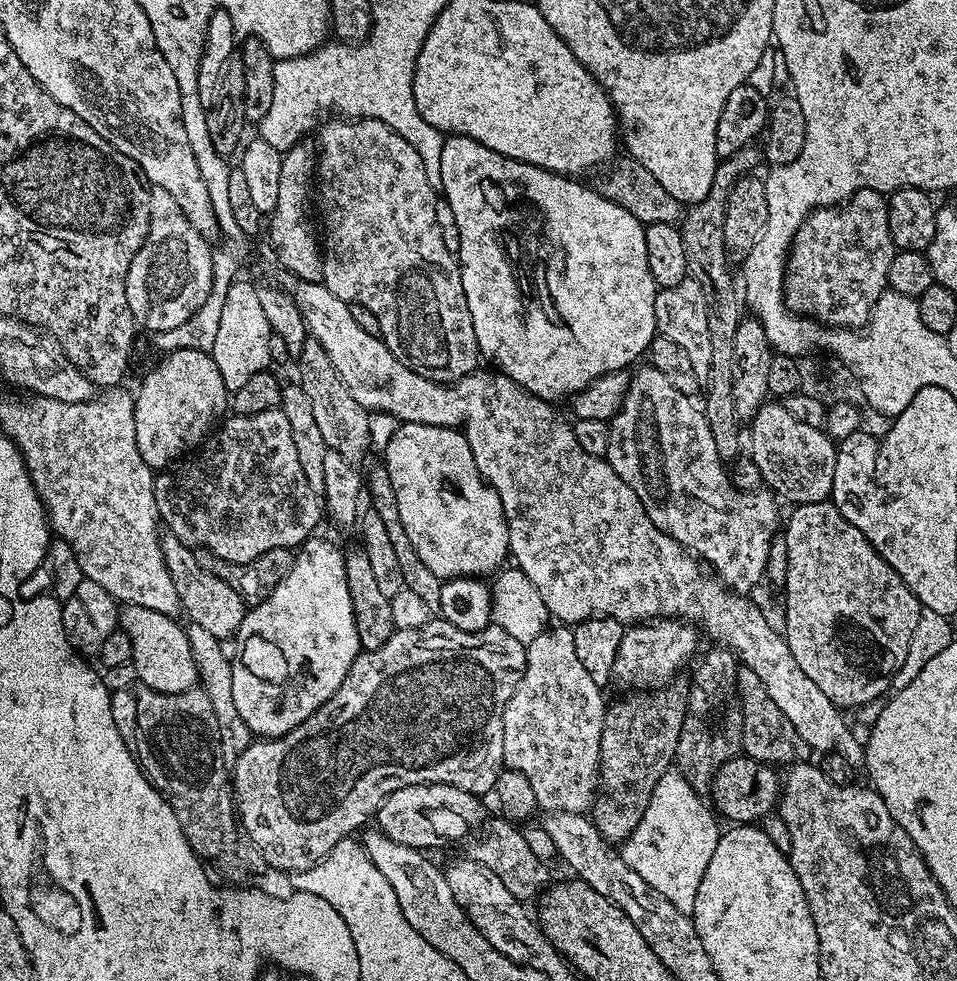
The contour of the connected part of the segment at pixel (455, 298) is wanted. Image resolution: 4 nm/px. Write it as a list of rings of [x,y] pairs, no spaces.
[[[328,118],[319,125],[319,132],[320,142],[318,141],[315,175],[318,177],[318,192],[320,188],[320,216],[324,219],[324,234],[322,232],[322,274],[324,277],[322,283],[330,290],[330,294],[338,294],[338,298],[342,298],[347,304],[361,303],[366,310],[372,311],[378,320],[380,339],[394,354],[394,358],[398,358],[402,366],[414,370],[414,374],[422,374],[422,378],[431,380],[451,382],[461,380],[463,376],[469,376],[471,372],[477,371],[479,364],[476,363],[481,363],[482,357],[478,338],[474,338],[474,322],[470,322],[466,294],[462,290],[460,265],[457,257],[446,248],[446,243],[443,241],[438,219],[435,218],[438,192],[430,182],[430,178],[426,178],[426,166],[422,158],[418,158],[418,150],[414,150],[414,146],[410,146],[406,138],[399,136],[394,129],[386,126],[381,120]]]

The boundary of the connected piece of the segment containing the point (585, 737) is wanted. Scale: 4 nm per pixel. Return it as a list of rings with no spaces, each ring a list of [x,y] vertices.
[[[548,626],[527,644],[528,657],[518,686],[502,709],[504,726],[504,762],[524,774],[534,789],[540,808],[548,812],[587,813],[596,799],[600,783],[600,747],[606,701],[601,685],[586,674],[586,666],[574,650],[574,631],[568,626]]]

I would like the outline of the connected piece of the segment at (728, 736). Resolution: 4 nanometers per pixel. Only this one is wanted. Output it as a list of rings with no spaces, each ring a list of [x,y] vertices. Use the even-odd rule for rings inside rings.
[[[712,646],[702,656],[700,665],[692,672],[692,685],[686,688],[688,705],[674,761],[678,771],[697,790],[707,789],[717,770],[741,755],[744,746],[744,715],[738,694],[738,672],[742,665],[736,653],[723,646]]]

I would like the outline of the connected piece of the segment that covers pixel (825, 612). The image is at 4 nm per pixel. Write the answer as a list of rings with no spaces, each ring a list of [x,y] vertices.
[[[821,498],[813,504],[795,505],[791,510],[793,511],[792,517],[789,520],[787,517],[786,527],[782,532],[786,542],[786,558],[788,559],[786,578],[782,585],[782,591],[784,591],[784,624],[782,623],[784,639],[787,640],[790,646],[790,654],[794,654],[798,666],[802,666],[802,671],[806,673],[806,678],[812,679],[818,685],[818,690],[822,690],[822,694],[826,694],[826,698],[830,698],[830,702],[834,702],[836,707],[841,710],[849,710],[848,708],[856,710],[859,709],[861,704],[871,704],[879,701],[881,699],[879,696],[884,691],[887,693],[891,689],[893,678],[906,662],[906,654],[912,641],[914,626],[918,626],[922,605],[920,599],[904,585],[900,575],[874,550],[874,546],[864,537],[862,530],[858,530],[858,526],[851,524],[836,509],[835,504]]]

